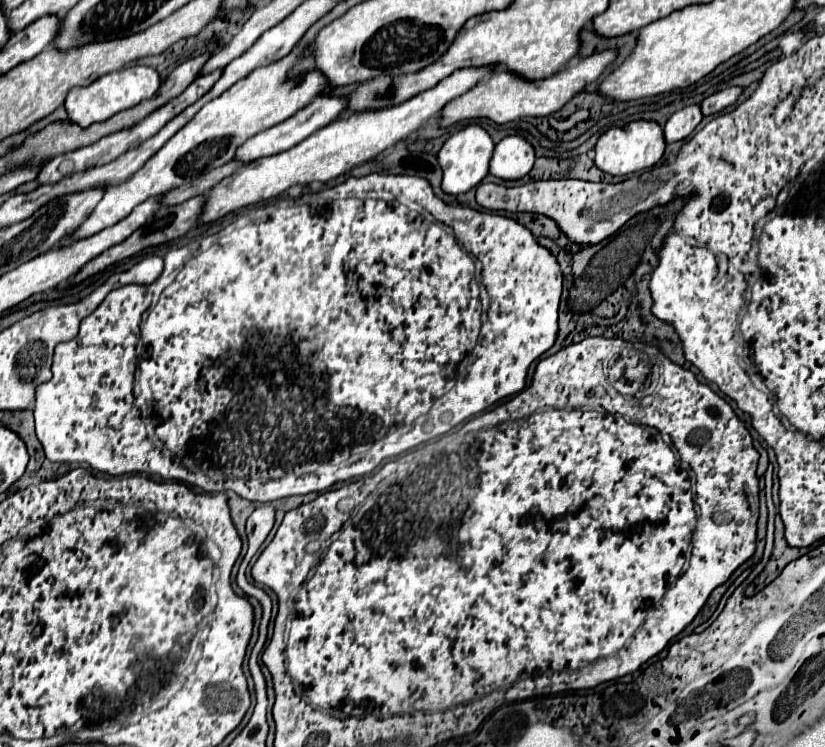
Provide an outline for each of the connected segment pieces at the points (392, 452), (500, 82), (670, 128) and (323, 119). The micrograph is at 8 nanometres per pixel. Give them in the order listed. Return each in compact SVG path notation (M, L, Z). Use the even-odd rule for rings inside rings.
M369 174L369 176L365 176L365 178L349 178L347 182L336 185L333 188L325 189L317 194L305 194L305 196L301 196L301 198L285 200L285 202L279 202L279 204L275 204L275 206L265 206L265 208L261 208L259 214L255 214L255 218L253 218L249 224L246 224L245 220L237 218L216 234L195 239L190 244L181 248L170 248L164 256L164 263L161 278L157 278L151 286L131 284L131 286L121 286L121 288L113 290L113 292L99 304L99 308L97 308L93 314L89 314L89 316L81 322L81 330L79 330L77 338L73 338L73 340L69 340L69 342L63 342L63 344L59 344L59 346L55 348L53 378L37 388L37 400L35 400L35 408L33 408L33 414L35 414L36 436L39 439L39 442L43 444L45 456L47 456L51 462L79 462L79 464L85 462L85 464L89 464L91 468L101 470L101 472L107 472L107 474L111 474L111 476L133 474L133 472L137 472L137 474L147 474L147 476L157 474L157 476L161 476L161 478L165 478L165 480L179 480L179 482L197 486L197 488L201 488L201 490L205 490L205 492L227 492L227 490L231 490L231 492L235 492L235 494L239 494L239 496L243 496L243 498L247 498L247 500L253 500L253 502L273 502L273 500L287 498L287 496L309 494L309 492L323 492L323 490L331 488L335 482L343 482L343 480L361 478L361 476L365 476L365 474L371 474L371 472L373 472L385 458L395 458L395 456L407 452L409 448L415 448L415 446L419 446L419 444L423 444L423 442L429 442L429 440L433 440L433 438L437 438L437 436L443 436L443 434L447 434L451 428L455 428L457 424L461 424L463 420L469 420L471 416L481 414L483 410L487 410L487 408L493 406L495 402L519 394L519 392L525 388L525 376L527 376L527 370L529 370L531 362L537 360L543 352L547 352L547 350L553 346L553 342L555 342L555 338L557 338L557 328L559 328L559 324L557 324L557 310L559 310L559 300L561 300L561 282L563 282L563 274L561 274L561 268L559 268L555 256L553 256L549 250L545 250L543 246L539 246L537 240L533 238L533 234L531 234L525 226L521 226L519 222L515 222L513 218L505 218L505 216L489 214L489 212L477 212L477 210L473 210L473 208L447 206L447 204L443 204L439 198L435 198L435 194L433 194L433 190L431 190L431 186L429 186L427 180L417 178L417 176L413 175ZM405 200L409 200L409 202L417 202L423 210L419 210L419 212L417 212L417 210L409 210L409 208L403 204ZM471 254L473 254L475 258L479 258L481 264L483 264L483 268L481 268L481 284L485 286L487 292L489 292L489 300L491 300L491 302L489 302L489 310L487 310L487 330L481 330L481 312L483 312L483 310L481 310L481 300L479 300L479 284L477 284L475 278L473 278L475 264L473 264ZM157 284L163 284L163 286L167 286L167 288L161 292L159 302L153 306L151 314L147 316L147 318L151 318L151 326L149 326L149 328L143 328L143 330L145 330L145 344L143 344L143 357L139 359L139 368L137 368L137 356L133 356L133 344L137 344L141 316L143 316L143 312L151 306L153 292L159 288Z
M607 50L607 52L593 54L589 58L575 58L565 66L563 72L553 74L543 80L535 80L535 82L521 80L519 76L515 76L507 70L493 70L493 74L479 80L479 84L475 84L475 88L471 88L463 96L453 98L453 102L449 102L441 110L439 128L449 128L457 122L473 120L473 118L489 118L495 124L507 124L511 120L525 118L525 116L549 116L549 114L561 110L565 106L565 102L571 100L575 94L579 94L587 84L595 82L601 76L601 72L607 68L607 64L611 64L615 60L615 56L617 56L615 50Z
M697 104L687 106L687 108L675 112L675 114L667 120L667 124L665 124L665 128L663 128L663 130L665 130L665 140L667 140L667 144L685 140L685 138L697 128L697 124L699 124L701 120L703 120L703 116L701 116L701 108L699 108Z
M317 96L309 106L305 106L303 110L299 110L295 116L291 116L289 120L265 130L265 132L259 132L257 136L253 136L253 140L247 140L239 150L237 150L237 156L233 160L237 162L253 162L257 158L263 158L263 156L273 156L277 152L283 152L287 148L293 148L297 146L301 140L305 140L307 136L311 136L313 132L325 128L327 124L331 124L333 120L337 120L337 116L345 110L345 104L347 104L347 98L345 96L339 96L339 98L333 98L333 96Z

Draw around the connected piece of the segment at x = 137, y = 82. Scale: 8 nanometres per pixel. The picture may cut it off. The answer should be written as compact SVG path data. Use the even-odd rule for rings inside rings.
M129 66L129 68L121 68L121 70L115 70L111 74L101 76L99 80L95 80L89 86L71 88L63 106L67 110L71 124L87 128L95 122L109 120L111 116L115 116L121 110L137 106L145 98L151 98L157 92L159 84L161 84L161 78L153 68L149 68L149 66Z

